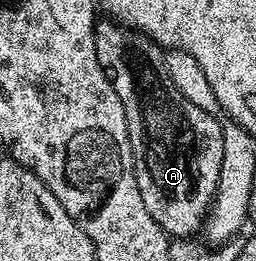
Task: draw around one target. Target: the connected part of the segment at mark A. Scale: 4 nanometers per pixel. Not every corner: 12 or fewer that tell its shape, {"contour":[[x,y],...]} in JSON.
{"contour":[[118,21],[97,59],[163,232],[204,228],[224,126],[175,86],[164,50]]}

